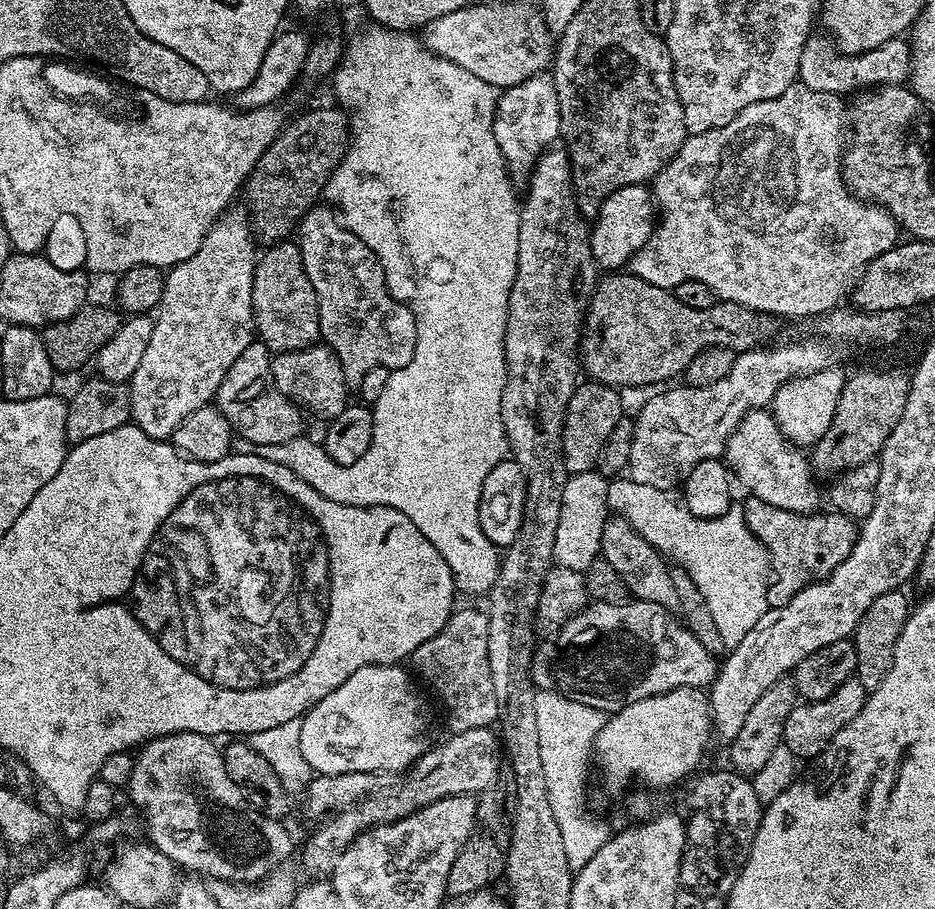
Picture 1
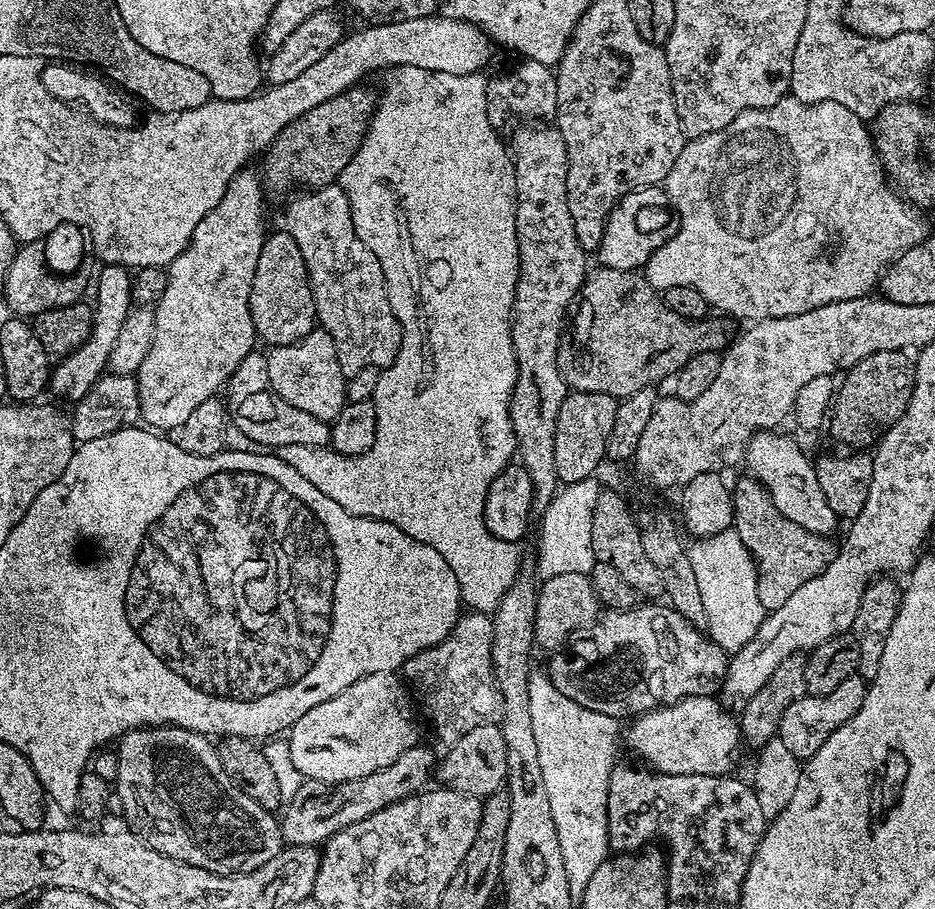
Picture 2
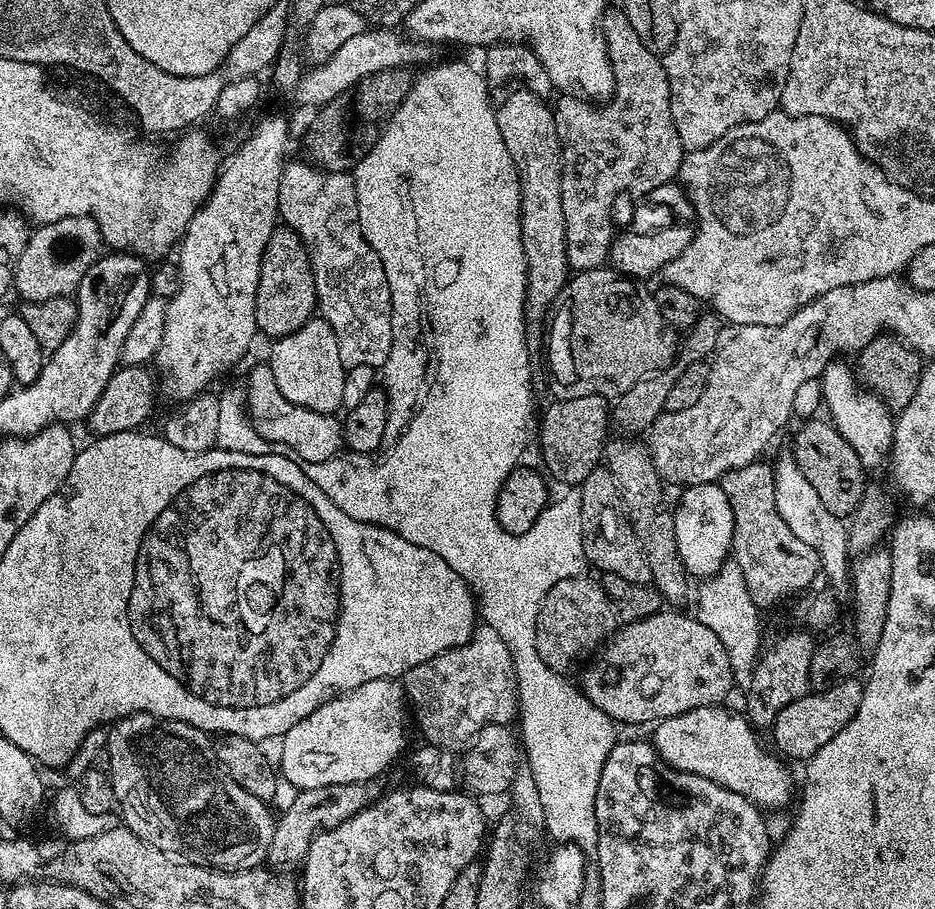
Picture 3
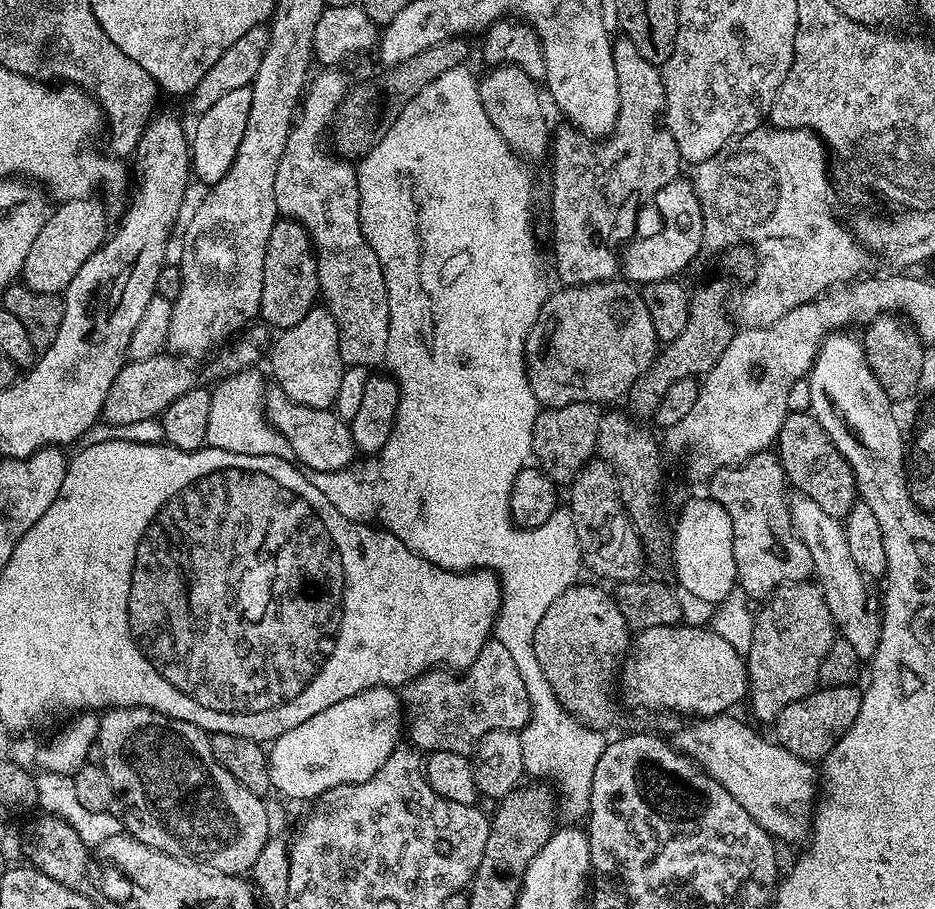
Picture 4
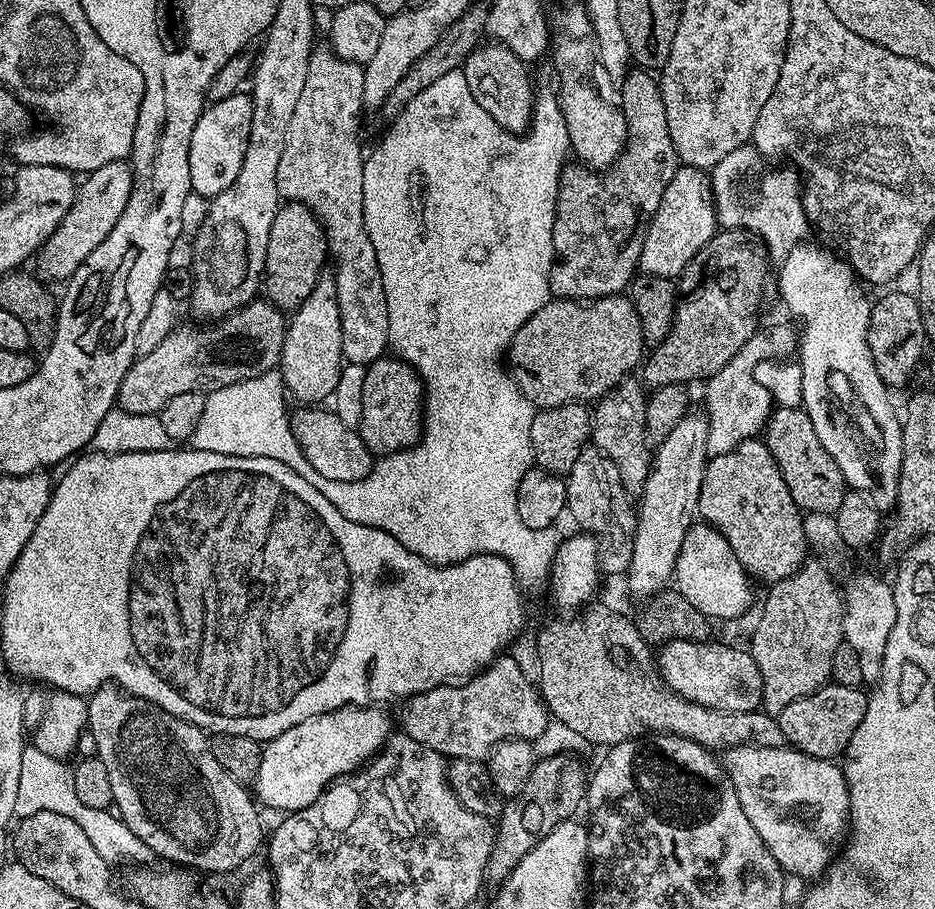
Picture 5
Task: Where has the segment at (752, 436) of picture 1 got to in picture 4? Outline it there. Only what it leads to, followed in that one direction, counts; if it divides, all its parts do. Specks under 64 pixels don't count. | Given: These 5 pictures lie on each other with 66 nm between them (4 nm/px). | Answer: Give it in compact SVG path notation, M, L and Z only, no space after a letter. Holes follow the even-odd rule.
M803 494L791 497L790 515L792 531L806 546L806 550L810 550L812 571L824 592L826 604L830 606L830 614L834 618L839 635L846 642L850 642L850 646L854 646L861 661L871 661L873 654L878 650L882 616L878 611L877 601L875 604L868 597L869 581L850 555L850 542L846 538L843 523L826 514L826 510L818 506L818 502Z

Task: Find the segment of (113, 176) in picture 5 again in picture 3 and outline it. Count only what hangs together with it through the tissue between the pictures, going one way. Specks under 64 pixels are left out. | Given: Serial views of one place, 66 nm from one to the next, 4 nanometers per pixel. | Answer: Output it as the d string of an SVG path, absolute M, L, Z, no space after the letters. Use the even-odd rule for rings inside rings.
M71 216L53 224L33 227L26 242L26 250L22 250L22 258L18 258L18 266L12 279L14 292L21 296L21 301L30 304L46 302L46 298L72 296L82 278L86 278L90 266L96 263L101 255L102 241L98 222L94 222L94 218ZM63 244L72 244L72 253L69 256L56 252Z

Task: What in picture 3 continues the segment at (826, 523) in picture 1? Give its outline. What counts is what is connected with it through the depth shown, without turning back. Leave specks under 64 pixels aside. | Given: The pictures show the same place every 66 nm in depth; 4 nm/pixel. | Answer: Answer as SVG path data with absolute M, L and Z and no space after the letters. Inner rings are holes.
M757 462L730 470L718 483L734 510L734 534L730 549L745 578L750 598L760 610L772 608L787 596L808 588L821 575L818 554L797 538L782 522L776 509L776 483L771 463Z

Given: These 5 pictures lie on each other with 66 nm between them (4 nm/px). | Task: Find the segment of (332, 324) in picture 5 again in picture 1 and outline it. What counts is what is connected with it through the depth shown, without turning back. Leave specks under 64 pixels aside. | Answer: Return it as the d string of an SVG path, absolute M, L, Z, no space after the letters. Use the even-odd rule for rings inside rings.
M315 344L306 349L276 354L272 359L271 374L273 387L301 409L310 410L322 420L337 417L350 402L350 386L342 374L341 363L325 345Z

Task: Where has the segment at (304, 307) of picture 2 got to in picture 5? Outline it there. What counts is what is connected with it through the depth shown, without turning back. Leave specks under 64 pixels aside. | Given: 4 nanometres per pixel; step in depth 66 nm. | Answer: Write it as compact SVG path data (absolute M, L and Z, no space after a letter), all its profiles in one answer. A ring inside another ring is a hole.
M281 203L274 214L274 226L270 226L270 242L264 259L262 292L268 303L285 314L296 312L319 282L319 274L329 256L328 239L319 218L304 204Z

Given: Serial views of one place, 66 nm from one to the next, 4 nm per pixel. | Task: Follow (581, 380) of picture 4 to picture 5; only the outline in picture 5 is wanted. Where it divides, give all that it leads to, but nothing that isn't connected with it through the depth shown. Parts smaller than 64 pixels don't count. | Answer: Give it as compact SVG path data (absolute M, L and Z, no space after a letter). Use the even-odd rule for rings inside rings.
M627 295L607 296L601 300L549 299L514 334L506 349L506 364L512 367L515 391L532 403L533 409L557 408L569 402L595 402L610 389L618 387L641 367L646 356L642 322Z

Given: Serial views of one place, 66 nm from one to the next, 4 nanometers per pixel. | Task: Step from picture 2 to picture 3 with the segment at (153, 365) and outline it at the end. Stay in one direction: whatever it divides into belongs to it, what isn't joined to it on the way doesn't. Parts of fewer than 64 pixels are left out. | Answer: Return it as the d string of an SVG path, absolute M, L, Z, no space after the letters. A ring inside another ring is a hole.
M264 116L260 121L256 124L256 129L253 130L252 133L249 134L248 137L245 138L244 142L241 144L240 149L237 150L236 153L233 154L232 157L227 157L226 163L221 167L218 177L216 179L216 185L212 188L212 195L208 197L207 200L204 201L204 205L196 211L194 214L194 218L188 223L188 229L184 231L183 237L178 245L178 253L180 252L180 260L178 259L178 267L180 270L180 289L178 290L178 294L174 294L172 299L168 301L168 309L166 310L166 330L162 330L162 346L158 346L158 354L156 355L156 359L154 361L155 371L158 373L158 388L162 393L163 399L164 396L168 400L176 400L175 402L183 402L185 400L192 400L196 396L199 396L201 392L205 391L209 387L208 383L211 380L216 380L219 378L223 372L228 372L232 367L235 366L236 363L239 362L240 359L243 358L244 355L248 352L248 347L252 344L252 339L258 336L258 329L255 322L255 306L256 306L256 295L258 294L258 278L260 277L260 267L262 266L262 254L266 250L266 242L270 242L270 234L276 229L278 223L278 217L280 215L280 203L278 202L278 182L280 181L280 175L282 174L282 170L284 169L284 165L286 163L286 157L284 157L284 151L288 148L288 120L284 116Z

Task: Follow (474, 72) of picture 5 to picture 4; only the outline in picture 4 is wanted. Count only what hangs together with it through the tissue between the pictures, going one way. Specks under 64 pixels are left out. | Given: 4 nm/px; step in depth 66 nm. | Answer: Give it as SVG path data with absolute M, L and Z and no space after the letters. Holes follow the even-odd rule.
M497 64L487 69L489 72L479 77L480 101L486 110L486 118L490 118L490 122L494 126L494 130L498 130L498 134L502 134L504 141L515 150L517 156L525 161L540 160L549 155L550 145L553 133L548 132L548 120L544 117L544 104L540 101L540 92L537 81L530 78L530 74L526 74L526 70L522 70L517 64Z

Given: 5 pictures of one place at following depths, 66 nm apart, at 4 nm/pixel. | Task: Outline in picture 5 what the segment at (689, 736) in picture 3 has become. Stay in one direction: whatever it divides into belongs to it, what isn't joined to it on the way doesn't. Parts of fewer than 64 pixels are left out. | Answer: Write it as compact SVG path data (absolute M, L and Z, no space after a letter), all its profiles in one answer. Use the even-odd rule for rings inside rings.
M733 744L725 747L723 752L724 770L738 794L738 802L742 802L742 811L746 818L750 818L750 826L758 830L758 838L766 842L770 854L774 854L785 873L804 882L823 877L834 859L832 843L842 840L850 826L852 803L843 767L832 760L819 760L805 752L797 752L791 746L763 748L757 744Z

